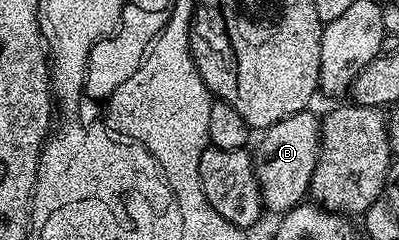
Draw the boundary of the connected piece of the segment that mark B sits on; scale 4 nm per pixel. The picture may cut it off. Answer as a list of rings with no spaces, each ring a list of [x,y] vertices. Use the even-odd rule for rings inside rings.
[[[307,109],[292,113],[292,117],[284,117],[284,121],[265,128],[258,148],[253,148],[254,172],[262,194],[262,206],[267,212],[288,212],[307,198],[319,153],[320,119],[312,112]]]

